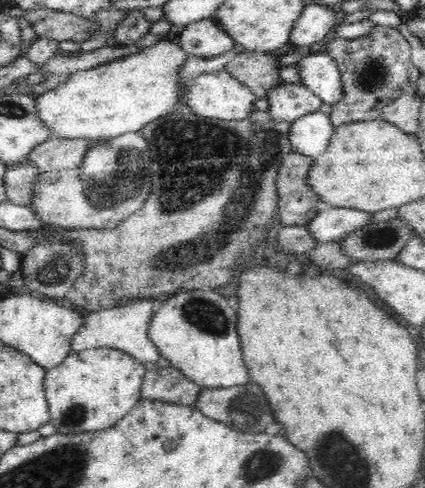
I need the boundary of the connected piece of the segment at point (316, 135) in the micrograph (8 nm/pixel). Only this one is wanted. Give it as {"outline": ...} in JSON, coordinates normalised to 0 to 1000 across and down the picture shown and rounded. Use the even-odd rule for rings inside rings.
{"outline":[[[746,227],[687,250],[682,287],[696,311],[746,324],[772,305],[788,264],[776,234]]]}

